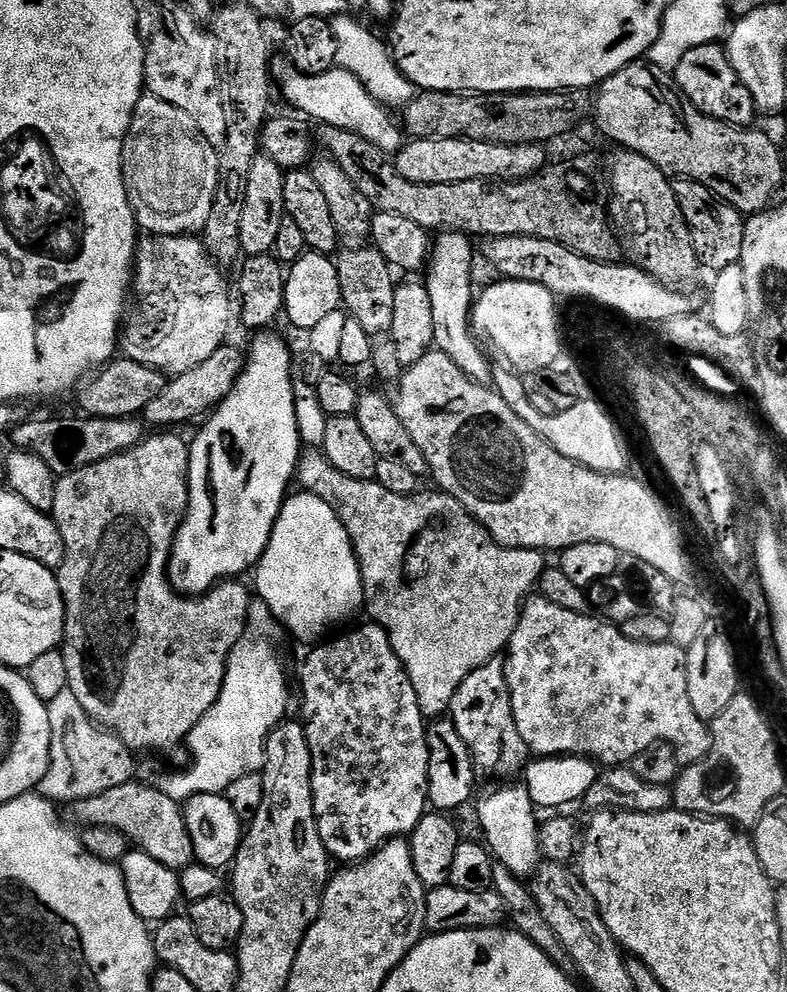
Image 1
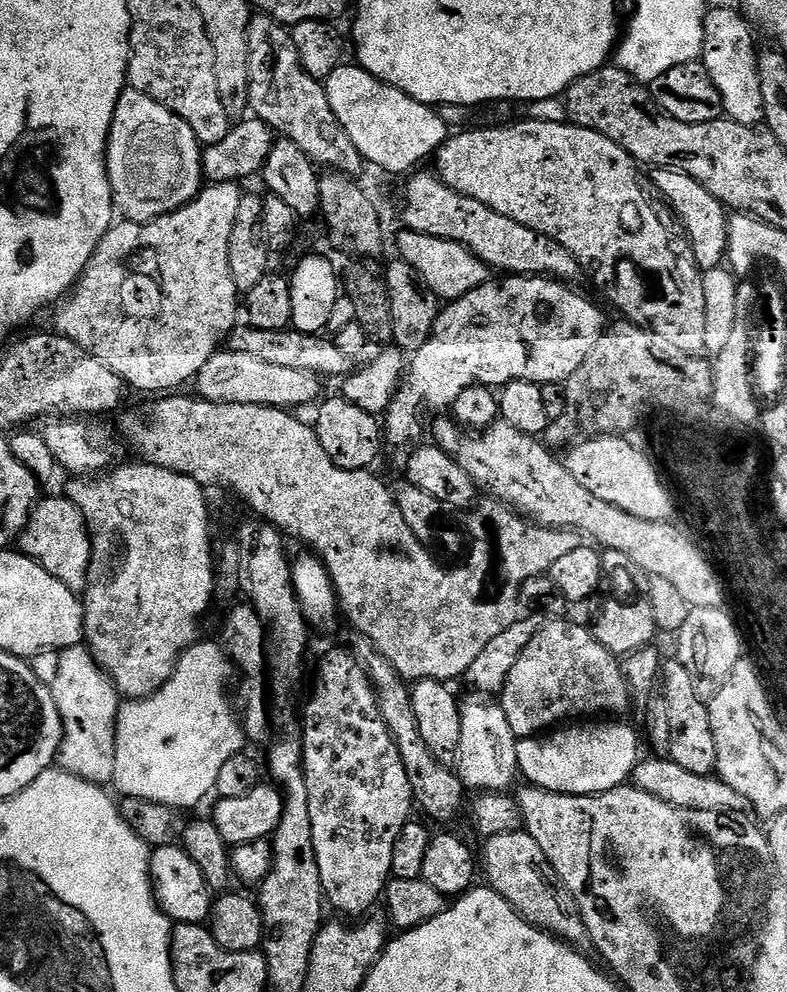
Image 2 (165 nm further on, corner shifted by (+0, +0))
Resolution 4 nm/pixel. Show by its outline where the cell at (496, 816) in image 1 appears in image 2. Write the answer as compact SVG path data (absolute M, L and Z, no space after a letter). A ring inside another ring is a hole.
M471 694L460 700L460 721L462 722L462 738L458 740L458 750L456 751L455 763L460 763L458 775L464 783L465 789L476 788L477 793L498 792L507 793L511 784L518 780L520 767L518 766L518 746L517 737L514 730L510 730L510 721L506 719L506 714L502 706L495 699L484 694Z

